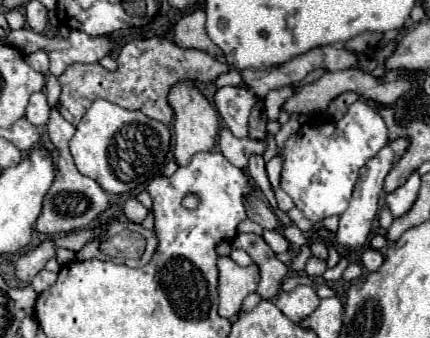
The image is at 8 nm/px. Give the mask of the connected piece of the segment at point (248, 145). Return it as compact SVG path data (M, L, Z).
M228 128L220 132L218 140L220 152L228 162L232 162L236 168L246 168L248 158L252 154L262 154L264 152L264 142L262 140L252 140L252 138L236 138Z

